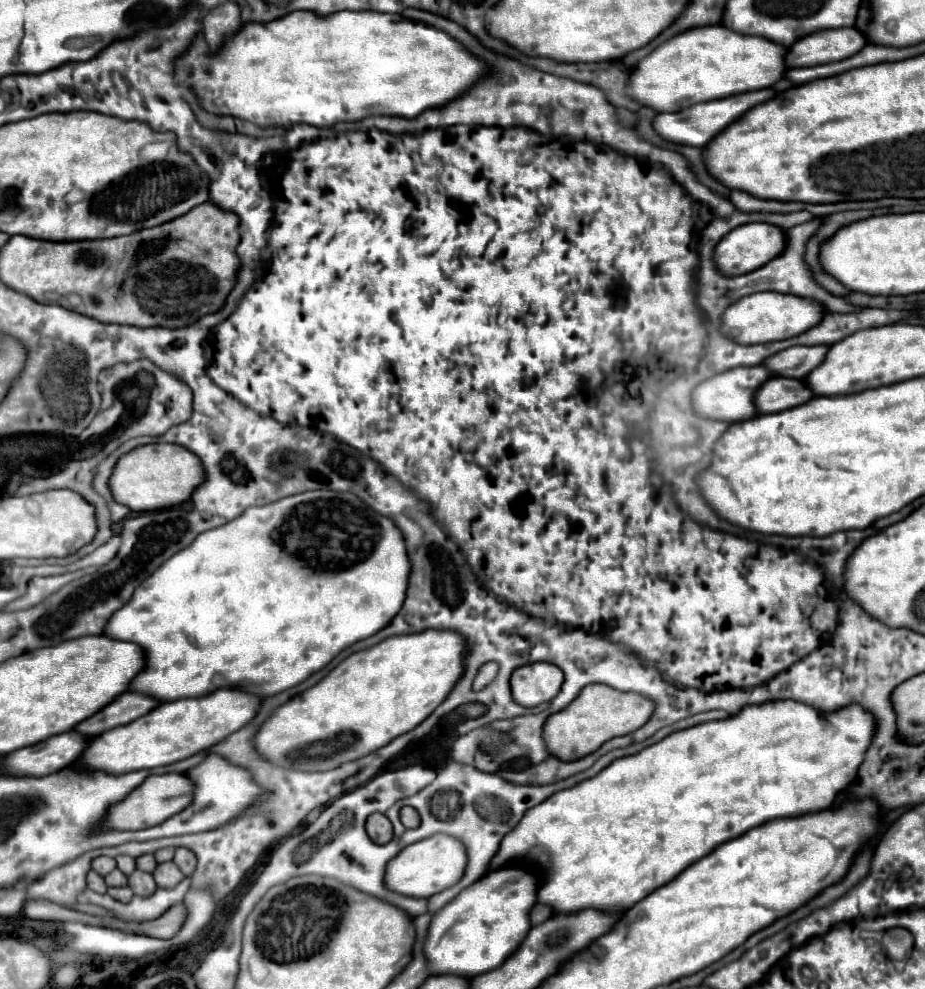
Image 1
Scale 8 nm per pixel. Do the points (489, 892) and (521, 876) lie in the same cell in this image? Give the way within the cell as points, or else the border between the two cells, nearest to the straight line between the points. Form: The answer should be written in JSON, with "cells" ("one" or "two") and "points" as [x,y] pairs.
{"cells":"one","points":[[487,889]]}

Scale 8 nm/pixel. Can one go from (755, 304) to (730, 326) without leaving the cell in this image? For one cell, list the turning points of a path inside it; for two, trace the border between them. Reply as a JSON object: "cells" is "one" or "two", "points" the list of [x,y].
{"cells":"one","points":[[752,315]]}

